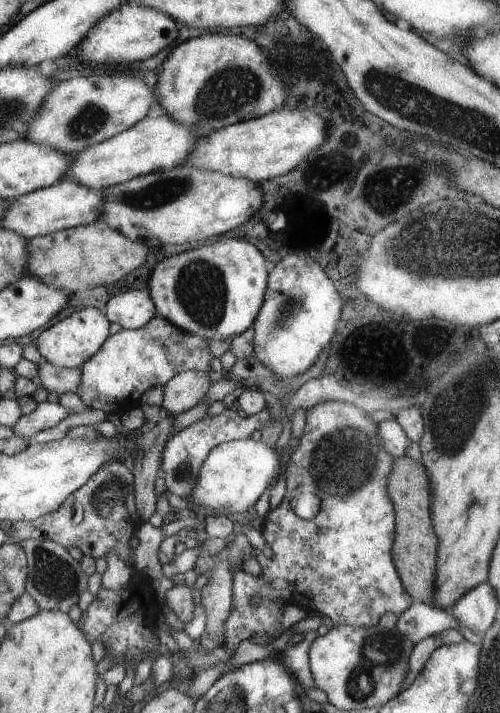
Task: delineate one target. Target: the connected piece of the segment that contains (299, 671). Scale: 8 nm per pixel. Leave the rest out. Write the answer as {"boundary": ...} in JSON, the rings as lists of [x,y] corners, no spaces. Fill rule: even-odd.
{"boundary":[[[315,631],[304,632],[304,638],[296,644],[287,645],[280,655],[284,666],[296,674],[297,680],[305,688],[314,687],[308,665],[308,648],[310,642],[317,636]]]}

